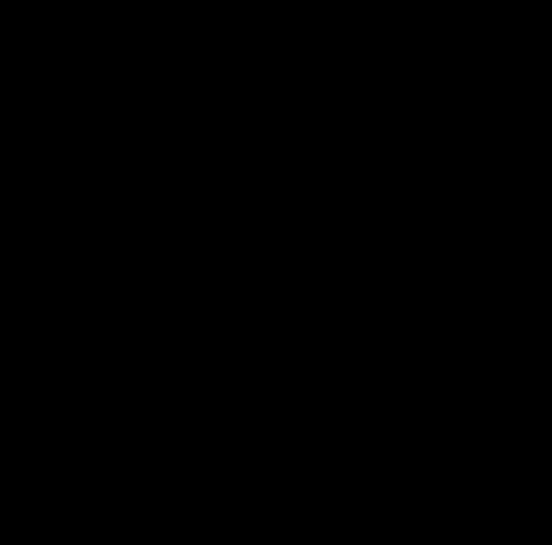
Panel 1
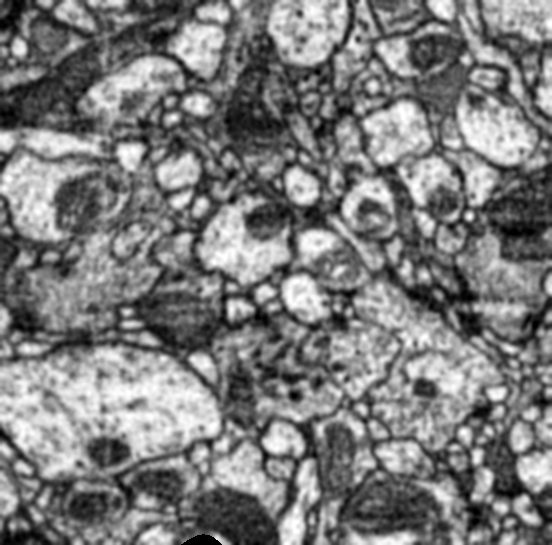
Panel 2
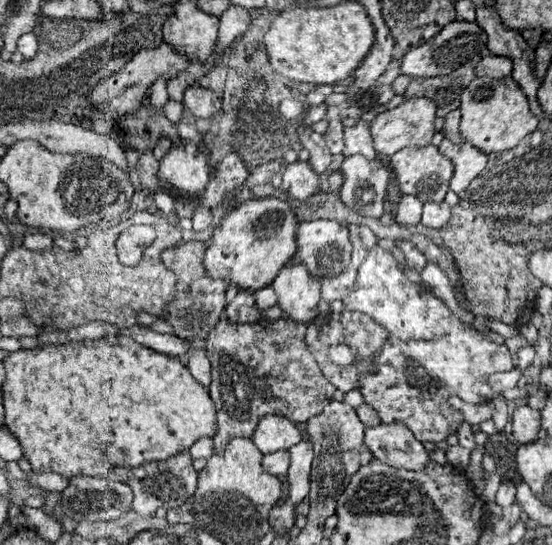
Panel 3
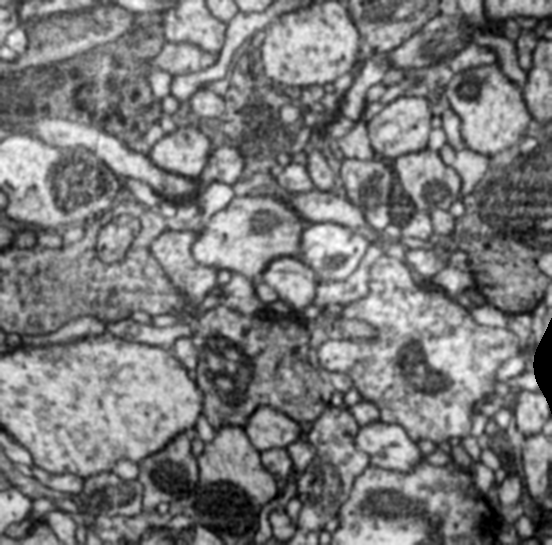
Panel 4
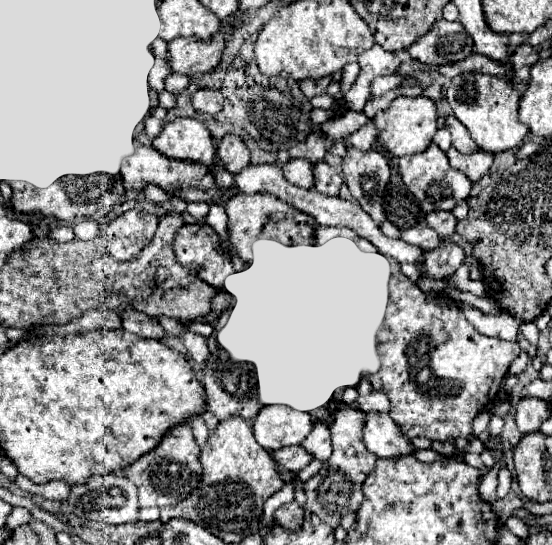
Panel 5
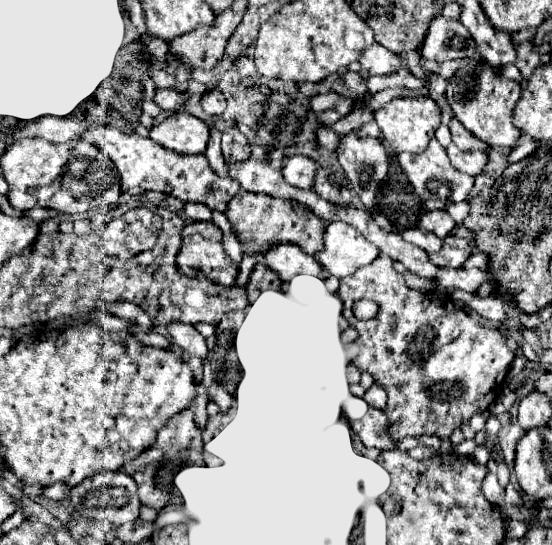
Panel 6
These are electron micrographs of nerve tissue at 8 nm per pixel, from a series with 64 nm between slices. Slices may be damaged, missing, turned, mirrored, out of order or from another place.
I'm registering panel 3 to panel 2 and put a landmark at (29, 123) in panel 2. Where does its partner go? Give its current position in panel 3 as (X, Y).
(33, 117)

